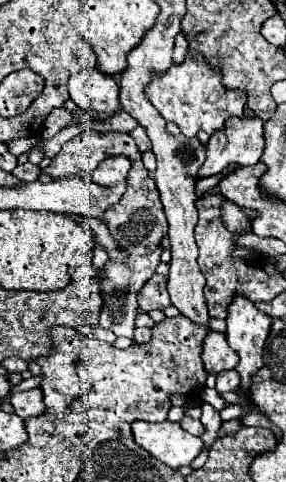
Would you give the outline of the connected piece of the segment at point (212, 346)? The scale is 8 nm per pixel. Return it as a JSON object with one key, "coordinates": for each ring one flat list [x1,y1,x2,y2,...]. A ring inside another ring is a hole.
{"coordinates":[[213,330,205,338,201,358,203,358,205,372,215,374,215,376,223,370,233,370,239,362,237,352,233,352,233,348,227,344,225,336,219,332,213,332]]}

